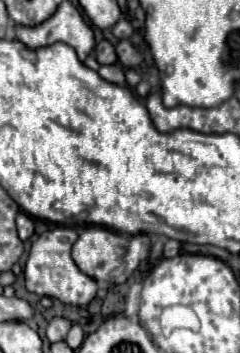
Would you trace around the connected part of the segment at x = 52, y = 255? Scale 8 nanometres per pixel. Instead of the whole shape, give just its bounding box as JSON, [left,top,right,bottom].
[25,226,99,306]

